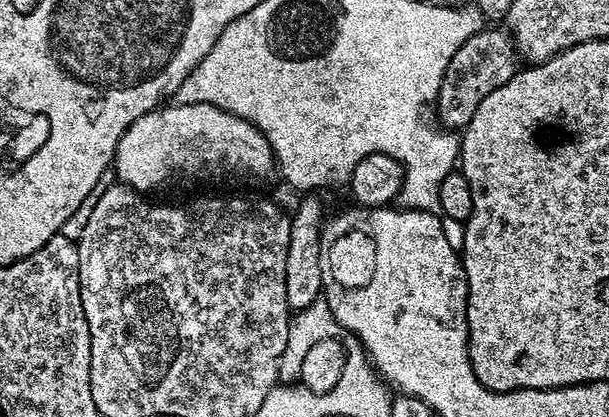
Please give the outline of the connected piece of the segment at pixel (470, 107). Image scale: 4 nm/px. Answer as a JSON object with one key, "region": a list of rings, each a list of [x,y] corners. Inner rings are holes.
{"region":[[[484,27],[480,32],[473,33],[468,40],[460,47],[460,51],[456,51],[456,55],[452,55],[452,63],[448,63],[448,67],[444,71],[444,79],[440,83],[440,91],[438,94],[438,118],[443,126],[447,125],[447,130],[461,131],[465,129],[466,124],[472,119],[472,115],[476,111],[476,107],[480,107],[480,103],[484,103],[484,99],[488,95],[492,95],[492,91],[496,91],[496,87],[504,87],[504,83],[508,83],[508,79],[512,79],[516,72],[516,64],[514,65],[514,57],[516,58],[516,46],[507,30],[502,27]]]}

